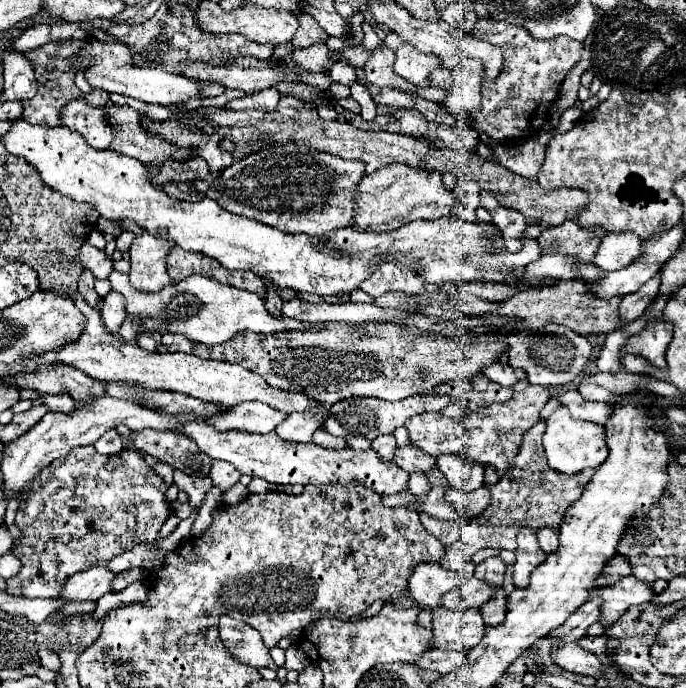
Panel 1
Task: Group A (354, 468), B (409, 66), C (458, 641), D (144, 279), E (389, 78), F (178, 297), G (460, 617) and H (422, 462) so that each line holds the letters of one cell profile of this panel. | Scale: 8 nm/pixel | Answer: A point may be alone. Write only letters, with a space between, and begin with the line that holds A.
A
B
C G
D
E
F
H

